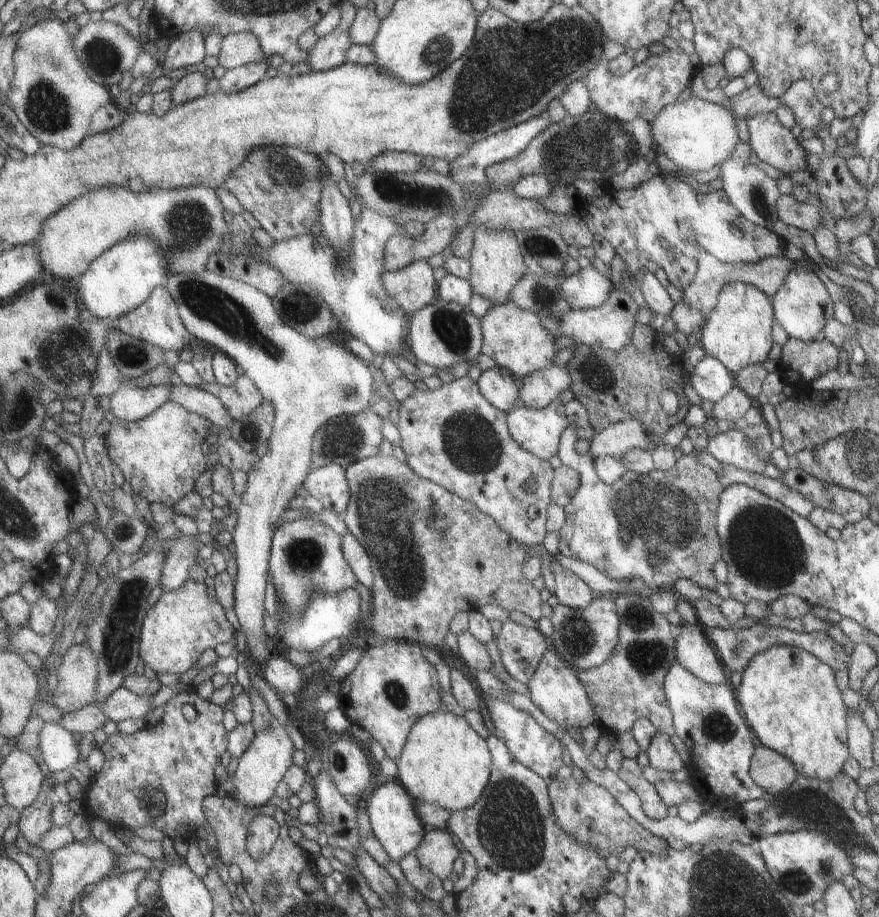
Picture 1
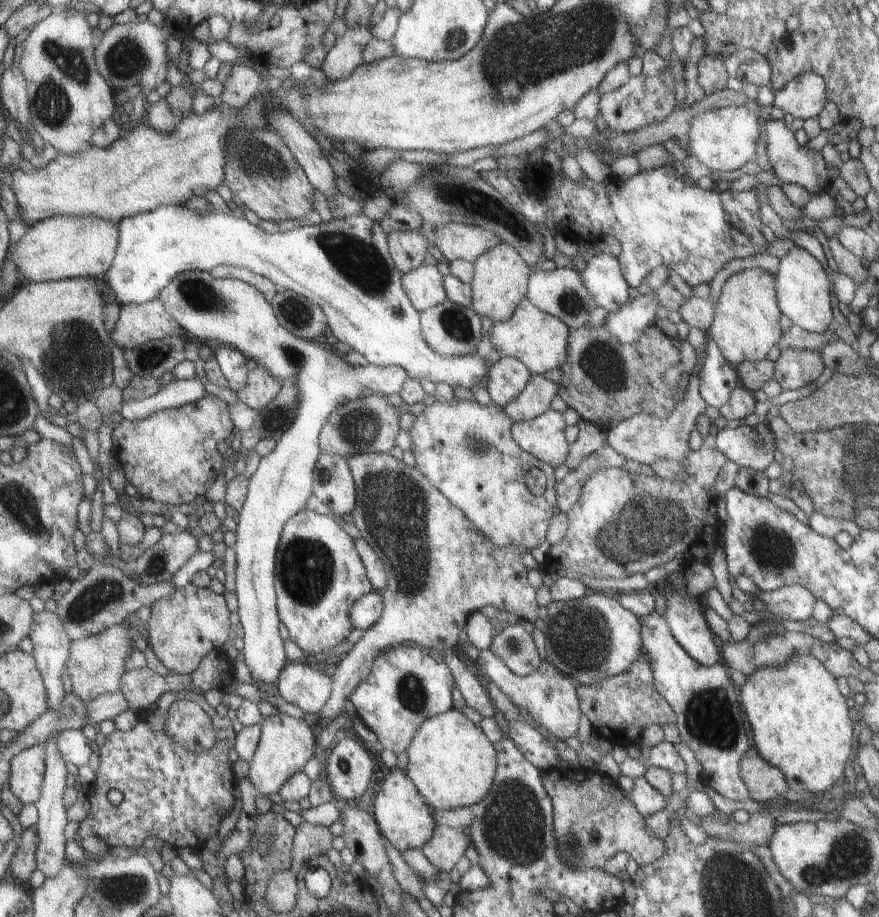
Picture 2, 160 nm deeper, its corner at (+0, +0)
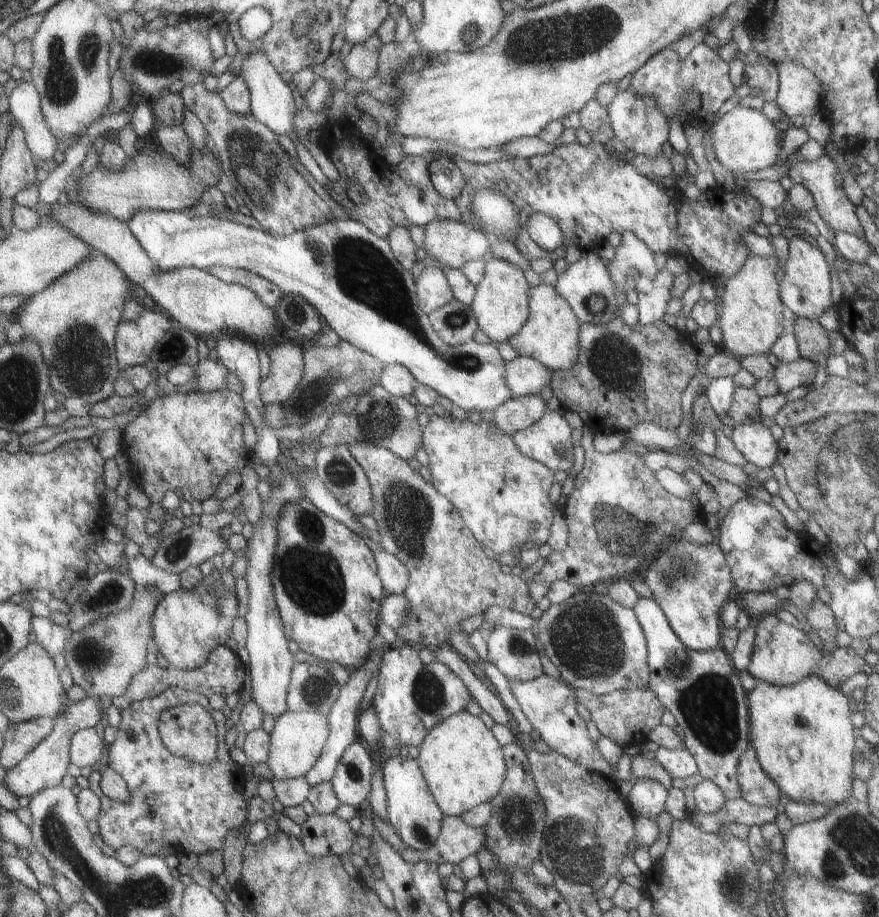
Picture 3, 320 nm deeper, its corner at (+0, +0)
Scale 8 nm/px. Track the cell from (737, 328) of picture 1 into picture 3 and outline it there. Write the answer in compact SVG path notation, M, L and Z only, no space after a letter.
M749 253L743 266L726 280L716 318L722 334L720 350L739 359L747 355L767 354L768 348L783 332L786 322L781 314L783 310L775 281L775 266L774 255L759 256Z

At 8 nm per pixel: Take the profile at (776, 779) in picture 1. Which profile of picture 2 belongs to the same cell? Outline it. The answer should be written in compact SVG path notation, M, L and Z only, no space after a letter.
M752 744L740 760L739 776L755 802L769 802L784 795L788 788L779 769L767 764Z

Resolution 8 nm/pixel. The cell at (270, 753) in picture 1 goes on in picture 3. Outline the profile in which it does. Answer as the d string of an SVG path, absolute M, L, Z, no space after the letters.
M290 708L275 720L271 731L270 757L267 765L275 779L294 779L306 776L318 763L330 738L331 729L327 715L309 711L292 711Z

